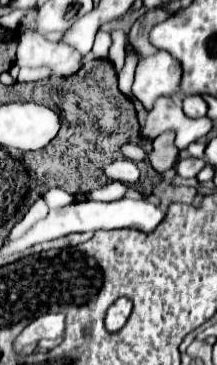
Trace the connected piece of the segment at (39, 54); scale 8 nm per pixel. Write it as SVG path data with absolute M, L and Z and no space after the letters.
M24 33L20 35L16 65L18 67L48 65L60 77L68 77L80 69L80 53L70 45L56 45L56 41L50 41L40 33Z

